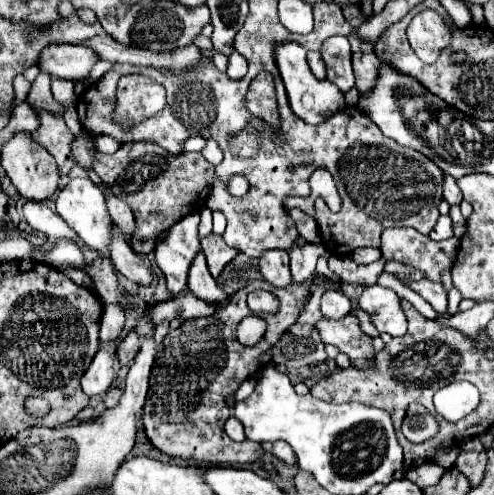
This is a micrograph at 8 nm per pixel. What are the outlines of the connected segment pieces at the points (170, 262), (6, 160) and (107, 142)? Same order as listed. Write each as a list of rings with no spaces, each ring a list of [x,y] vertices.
[[[189,214],[179,220],[165,242],[157,244],[155,260],[167,278],[167,288],[171,294],[179,294],[187,288],[187,274],[193,258],[199,254],[199,236],[197,236],[199,214]]]
[[[19,132],[3,146],[1,166],[5,168],[9,180],[17,188],[17,192],[27,200],[43,202],[43,200],[51,198],[53,192],[59,188],[59,170],[57,170],[55,158],[45,148],[41,148],[29,134]]]
[[[99,136],[97,142],[95,142],[95,148],[97,148],[97,152],[113,154],[113,152],[119,148],[119,142],[115,142],[115,140],[109,138],[109,136]]]

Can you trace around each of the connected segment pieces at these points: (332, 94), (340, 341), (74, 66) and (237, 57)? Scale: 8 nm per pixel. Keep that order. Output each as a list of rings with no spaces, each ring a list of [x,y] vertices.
[[[295,42],[279,44],[277,52],[275,52],[277,66],[281,68],[283,84],[285,84],[285,90],[287,90],[287,100],[289,100],[293,114],[297,118],[301,118],[303,122],[315,126],[315,124],[325,122],[329,116],[333,116],[341,108],[345,108],[345,100],[343,100],[343,92],[337,90],[337,86],[333,86],[333,82],[319,80],[319,78],[313,76],[313,72],[307,66],[305,54],[307,54],[307,50],[303,46],[297,46]]]
[[[349,314],[343,320],[321,318],[315,328],[321,334],[323,342],[337,346],[355,368],[373,366],[377,352],[371,344],[371,338],[359,328],[359,320],[355,318],[355,314]]]
[[[49,44],[41,50],[39,70],[77,82],[89,78],[97,60],[97,54],[89,46]]]
[[[233,52],[233,54],[229,56],[227,76],[229,76],[231,80],[241,80],[245,74],[247,74],[247,60],[245,60],[239,52]]]

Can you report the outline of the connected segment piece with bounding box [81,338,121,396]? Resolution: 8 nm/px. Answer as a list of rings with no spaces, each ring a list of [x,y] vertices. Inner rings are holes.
[[[117,338],[111,348],[103,348],[93,358],[89,370],[81,378],[81,388],[87,396],[99,396],[105,394],[113,384],[113,364],[117,360],[117,346],[121,344],[121,338]]]

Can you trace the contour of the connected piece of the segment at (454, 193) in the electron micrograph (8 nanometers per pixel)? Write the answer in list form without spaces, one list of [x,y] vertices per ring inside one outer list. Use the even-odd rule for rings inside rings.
[[[445,176],[445,182],[443,182],[443,198],[449,202],[449,206],[453,204],[461,204],[461,190],[459,186],[455,184],[455,180],[451,176]]]

